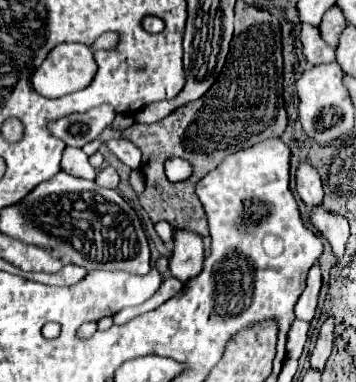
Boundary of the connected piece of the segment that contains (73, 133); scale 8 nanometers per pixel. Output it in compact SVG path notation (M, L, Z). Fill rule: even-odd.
M100 105L86 113L74 113L58 119L56 123L52 123L52 133L60 137L66 145L84 147L86 143L98 139L98 135L106 127L110 127L114 117L116 111L112 109L112 105Z

